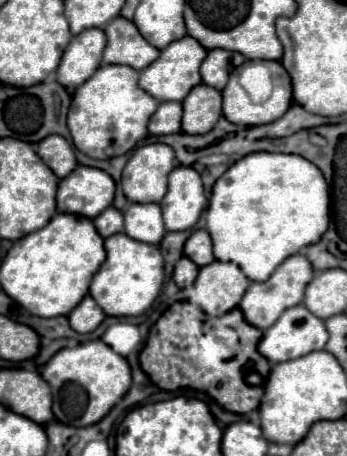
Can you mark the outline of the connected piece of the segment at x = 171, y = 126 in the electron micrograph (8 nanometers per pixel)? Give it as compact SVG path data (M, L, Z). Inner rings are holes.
M177 101L159 103L157 111L149 119L149 133L151 135L169 135L181 131L181 115L183 107Z

